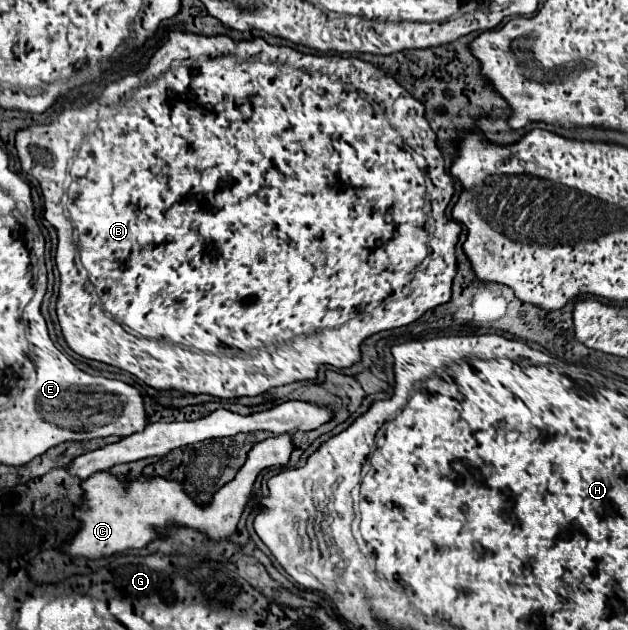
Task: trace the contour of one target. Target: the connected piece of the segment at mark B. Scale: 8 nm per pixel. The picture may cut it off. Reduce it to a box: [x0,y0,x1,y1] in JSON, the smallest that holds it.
[16,31,460,399]

